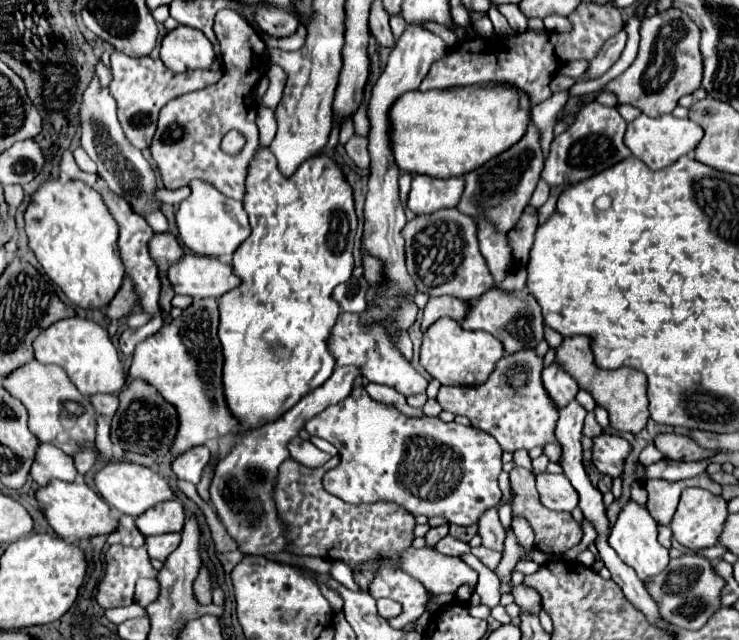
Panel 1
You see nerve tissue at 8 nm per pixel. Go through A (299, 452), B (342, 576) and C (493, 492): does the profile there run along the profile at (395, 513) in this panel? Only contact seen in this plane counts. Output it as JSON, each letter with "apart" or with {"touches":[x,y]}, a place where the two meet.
{"A":{"touches":[307,464]},"B":{"touches":[344,561]},"C":{"touches":[359,503]}}

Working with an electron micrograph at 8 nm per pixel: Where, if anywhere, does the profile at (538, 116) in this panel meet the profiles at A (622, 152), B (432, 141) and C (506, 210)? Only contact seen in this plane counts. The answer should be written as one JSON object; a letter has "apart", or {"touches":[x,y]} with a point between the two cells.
{"A":{"touches":[549,148]},"B":{"touches":[530,113]},"C":{"touches":[541,147]}}

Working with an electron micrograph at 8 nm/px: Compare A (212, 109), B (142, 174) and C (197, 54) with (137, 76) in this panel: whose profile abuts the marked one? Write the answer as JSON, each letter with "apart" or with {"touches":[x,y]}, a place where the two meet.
{"A":{"touches":[176,97]},"B":{"touches":[120,123]},"C":{"touches":[182,71]}}

